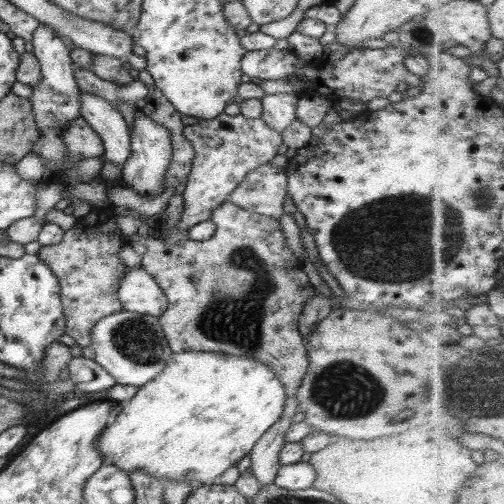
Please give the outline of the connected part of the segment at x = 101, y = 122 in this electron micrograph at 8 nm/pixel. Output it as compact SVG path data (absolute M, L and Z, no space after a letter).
M80 91L79 100L78 116L83 118L101 139L104 148L103 161L122 166L129 146L129 128L123 116L100 96Z

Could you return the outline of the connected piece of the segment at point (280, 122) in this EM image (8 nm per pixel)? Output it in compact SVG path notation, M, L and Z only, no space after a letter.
M281 93L276 95L264 95L259 98L261 103L261 114L259 118L269 127L281 132L295 117L296 102L299 98L291 93Z

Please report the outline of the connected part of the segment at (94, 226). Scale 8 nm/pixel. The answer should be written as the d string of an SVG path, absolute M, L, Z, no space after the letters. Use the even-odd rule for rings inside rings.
M94 207L64 231L62 240L57 244L41 245L38 248L37 256L58 280L64 334L70 337L76 346L89 346L91 329L95 323L104 316L122 310L122 304L117 298L117 289L126 266L117 254L125 244L130 243L129 238L119 231L114 216L106 210Z

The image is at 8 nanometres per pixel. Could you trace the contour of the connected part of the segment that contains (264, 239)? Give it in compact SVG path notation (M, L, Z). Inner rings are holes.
M228 200L223 201L218 207L215 207L208 218L214 224L214 231L212 235L200 242L181 242L175 244L169 244L162 239L149 238L148 236L144 239L141 238L141 242L145 245L145 252L140 256L141 262L140 267L155 281L155 284L159 286L162 293L167 299L167 308L164 308L163 314L158 316L159 326L162 328L163 336L165 336L168 348L171 353L177 352L213 352L222 353L229 356L242 357L243 359L251 359L261 363L261 365L267 366L267 369L271 369L271 372L275 373L277 380L283 387L285 393L285 404L283 404L283 412L280 417L263 433L257 442L253 445L253 448L249 452L250 465L249 472L255 476L255 480L259 481L262 486L271 484L275 480L277 470L279 470L279 453L285 442L284 434L287 432L287 428L291 426L291 417L297 411L297 404L295 404L295 393L296 388L300 385L305 371L307 371L307 356L304 348L303 338L297 331L297 323L301 311L304 309L305 303L314 295L314 289L310 285L307 276L303 273L302 263L299 259L295 258L291 251L287 248L280 224L274 218L267 216L261 216L254 212L243 210L242 208L236 207L231 204Z

